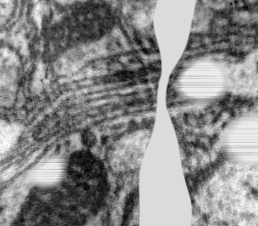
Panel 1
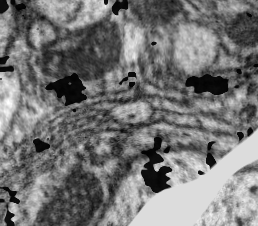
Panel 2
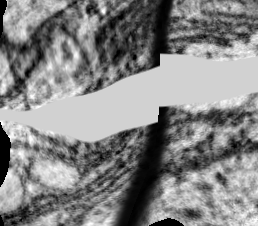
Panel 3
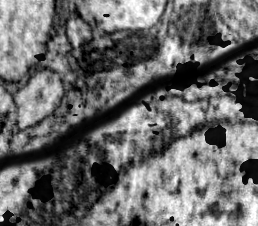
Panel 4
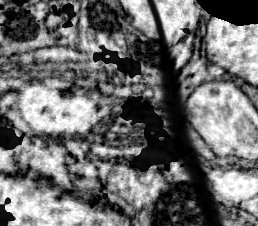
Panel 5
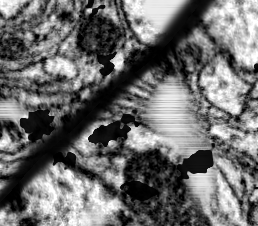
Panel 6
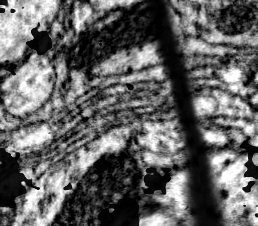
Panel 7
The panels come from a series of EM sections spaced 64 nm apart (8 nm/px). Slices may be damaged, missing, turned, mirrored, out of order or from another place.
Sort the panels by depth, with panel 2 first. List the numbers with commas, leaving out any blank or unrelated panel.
2, 4, 6, 7, 3, 5, 1

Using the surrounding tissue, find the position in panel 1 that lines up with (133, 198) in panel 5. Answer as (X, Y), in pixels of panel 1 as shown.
(128, 167)

